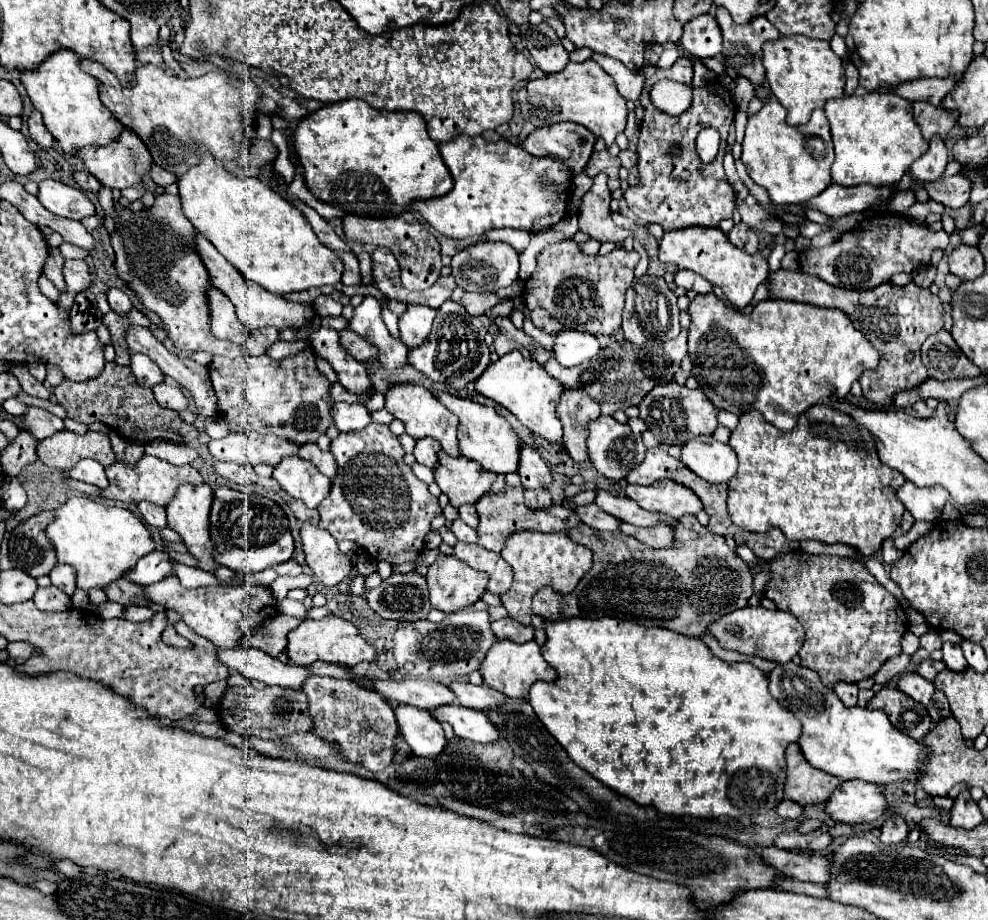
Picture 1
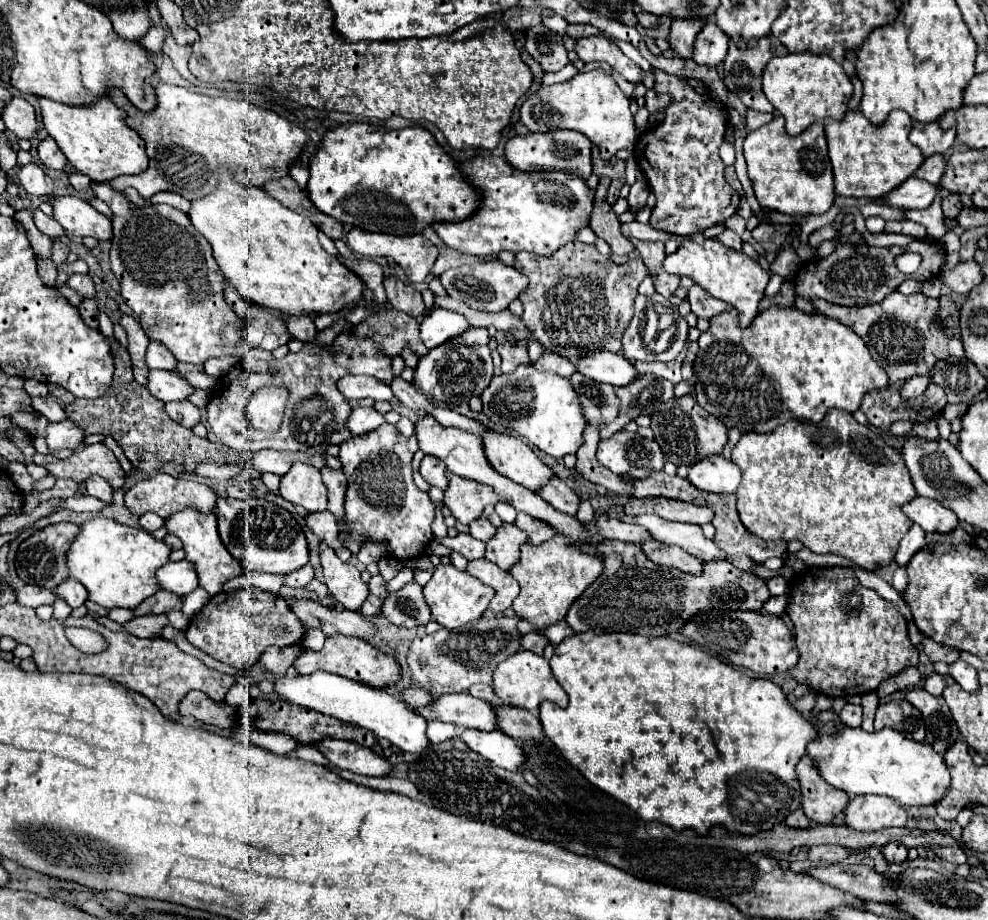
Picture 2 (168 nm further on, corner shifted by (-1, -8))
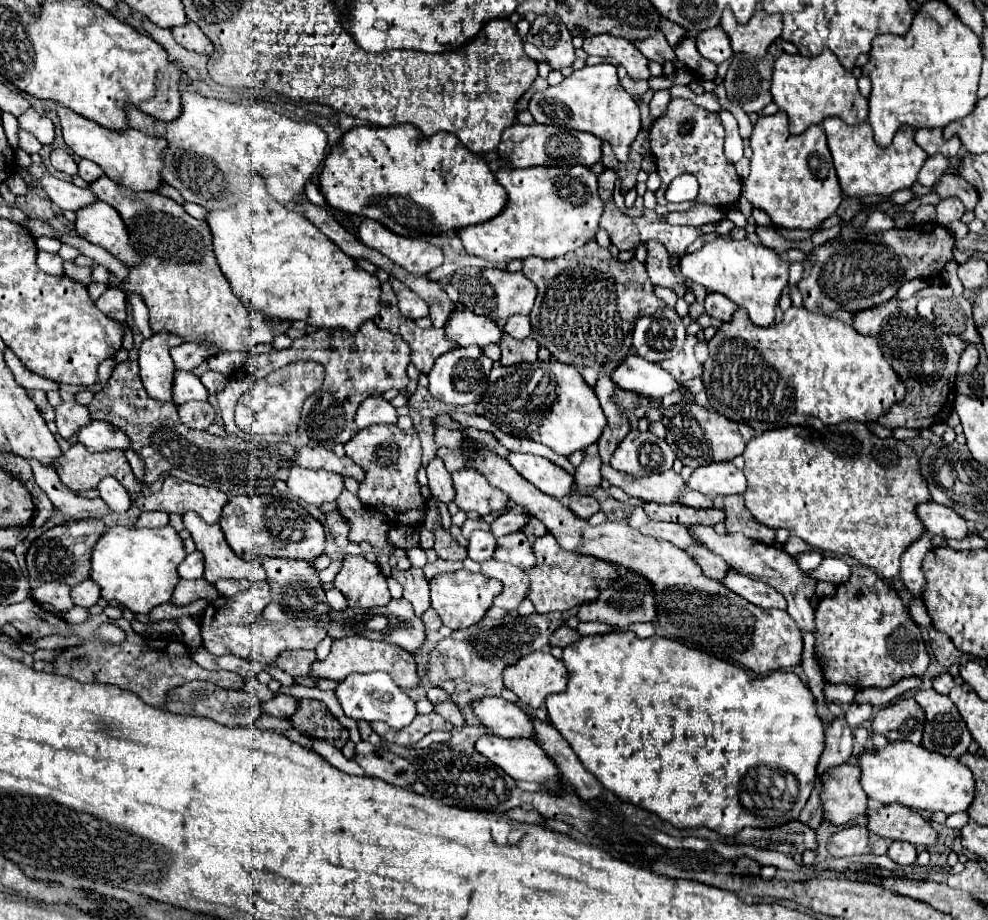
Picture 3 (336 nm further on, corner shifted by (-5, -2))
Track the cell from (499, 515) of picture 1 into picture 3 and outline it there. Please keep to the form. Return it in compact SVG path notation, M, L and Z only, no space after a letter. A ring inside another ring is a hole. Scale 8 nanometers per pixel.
M517 530L517 534L497 538L497 550L495 550L493 558L501 560L501 562L511 562L511 564L519 566L521 570L527 570L535 564L531 544L523 530Z

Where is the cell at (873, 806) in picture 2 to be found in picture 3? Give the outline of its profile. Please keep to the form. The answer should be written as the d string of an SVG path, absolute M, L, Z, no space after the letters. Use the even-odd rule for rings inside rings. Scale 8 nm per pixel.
M897 804L881 806L877 810L867 810L865 828L883 838L911 842L917 848L919 846L929 848L937 840L937 832L919 812Z

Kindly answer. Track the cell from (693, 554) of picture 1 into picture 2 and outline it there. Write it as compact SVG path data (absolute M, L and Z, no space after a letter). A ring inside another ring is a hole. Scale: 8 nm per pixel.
M607 540L595 548L603 554L605 570L567 612L567 624L575 634L593 630L595 634L633 632L663 636L665 632L677 632L681 624L685 624L685 618L695 616L701 610L761 610L771 598L761 578L749 576L729 562L709 562L701 576L689 576L675 568L651 562L635 544Z

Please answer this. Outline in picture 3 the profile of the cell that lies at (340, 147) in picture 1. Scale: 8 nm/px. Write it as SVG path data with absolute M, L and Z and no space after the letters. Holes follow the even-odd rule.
M367 124L345 132L323 162L319 190L333 210L381 222L395 234L409 238L425 238L431 234L443 234L449 230L481 224L497 216L507 202L507 194L495 180L487 162L481 156L465 150L457 136L449 132L437 132L425 138L417 126L411 124L397 124L387 128Z

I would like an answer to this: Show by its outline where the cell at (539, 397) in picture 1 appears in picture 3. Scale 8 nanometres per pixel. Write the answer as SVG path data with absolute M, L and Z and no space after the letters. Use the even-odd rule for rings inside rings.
M521 362L513 366L499 366L491 370L491 384L483 394L483 416L489 418L503 432L517 438L531 438L549 446L561 456L569 456L575 450L585 450L589 444L597 442L605 428L605 414L599 406L599 400L593 388L581 378L579 370L561 362Z

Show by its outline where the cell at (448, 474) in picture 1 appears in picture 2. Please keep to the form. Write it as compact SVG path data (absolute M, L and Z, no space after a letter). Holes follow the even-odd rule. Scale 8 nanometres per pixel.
M447 470L449 488L445 490L445 506L451 508L451 514L461 524L471 524L477 520L487 504L497 504L501 498L493 492L493 488L485 484L477 484L475 480L461 478Z

